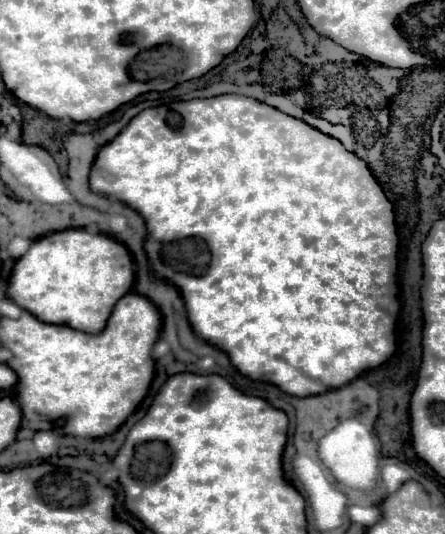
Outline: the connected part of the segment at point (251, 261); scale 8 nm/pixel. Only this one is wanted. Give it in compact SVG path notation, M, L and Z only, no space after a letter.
M223 94L215 98L175 102L169 106L147 108L139 112L111 142L99 148L89 172L89 186L95 194L111 196L135 212L139 212L147 226L143 242L151 276L173 284L185 302L187 320L197 338L223 350L239 374L255 382L269 382L291 396L323 394L355 380L363 370L377 368L397 348L395 316L399 316L397 300L397 228L393 218L393 206L385 198L381 186L373 178L371 170L355 154L347 152L343 144L319 130L307 126L277 108L271 108L255 98Z

